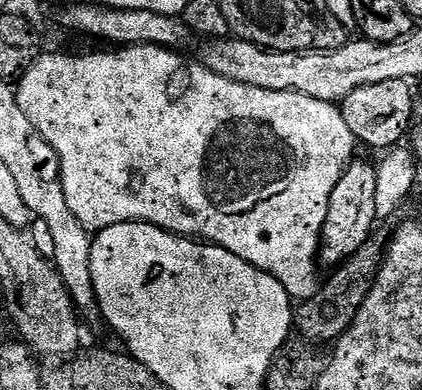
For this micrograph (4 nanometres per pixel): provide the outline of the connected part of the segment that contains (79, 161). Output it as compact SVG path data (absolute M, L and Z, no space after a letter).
M145 44L135 48L106 51L110 52L94 52L91 56L65 56L62 52L47 51L38 57L38 61L16 84L20 110L28 114L28 122L36 126L38 133L53 146L62 159L64 198L68 198L68 210L76 214L80 226L84 226L91 234L97 234L108 226L117 224L154 224L166 232L174 232L177 236L187 238L201 238L236 254L236 258L276 278L290 295L291 301L301 302L316 295L320 287L320 245L324 218L328 218L328 202L332 198L332 190L336 190L336 182L340 182L347 166L356 156L356 141L352 130L348 130L348 122L344 122L341 107L337 103L329 104L295 92L244 86L208 70L200 62L194 62L190 68L189 62L182 57L185 55L169 48Z

